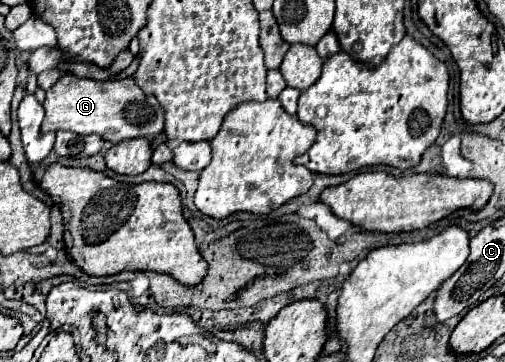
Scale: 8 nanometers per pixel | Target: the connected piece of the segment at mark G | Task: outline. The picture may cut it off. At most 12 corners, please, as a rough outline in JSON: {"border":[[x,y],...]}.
{"border":[[61,74],[43,132],[117,144],[163,134],[163,106],[133,78]]}

